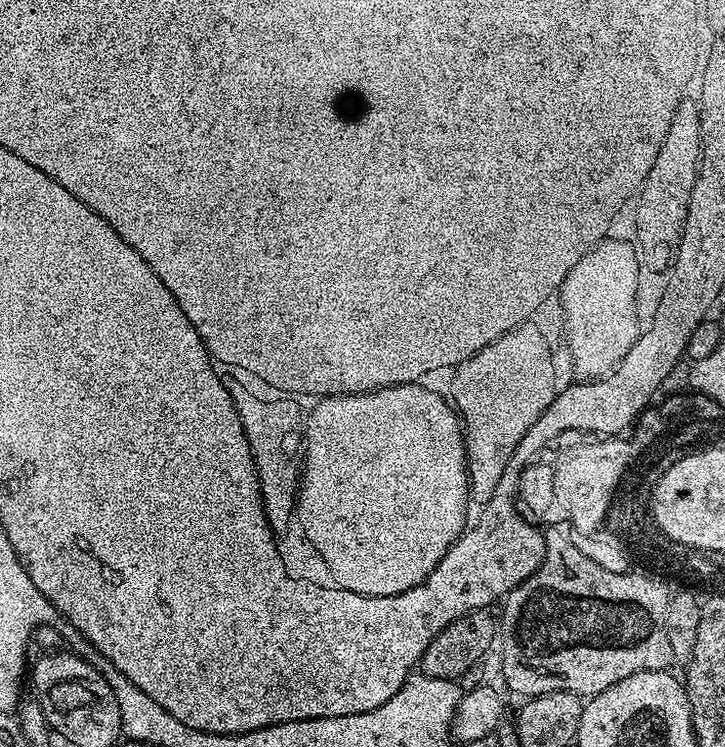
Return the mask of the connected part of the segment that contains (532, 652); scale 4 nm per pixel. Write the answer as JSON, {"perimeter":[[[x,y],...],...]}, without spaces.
{"perimeter":[[[545,527],[543,533],[546,554],[538,570],[508,593],[502,604],[500,672],[504,675],[505,686],[517,692],[520,698],[551,692],[572,692],[581,698],[591,698],[614,686],[614,682],[630,678],[630,674],[667,669],[674,659],[672,634],[668,629],[668,603],[656,600],[658,596],[664,598],[664,588],[652,584],[652,580],[636,580],[636,576],[608,576],[608,572],[600,572],[596,564],[588,564],[584,556],[576,556],[552,527]]]}

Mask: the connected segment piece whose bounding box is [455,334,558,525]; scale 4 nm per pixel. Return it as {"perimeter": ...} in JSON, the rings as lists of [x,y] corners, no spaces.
{"perimeter":[[[512,334],[505,337],[503,341],[497,341],[491,348],[486,348],[484,352],[476,356],[476,359],[463,363],[456,375],[455,394],[459,400],[464,420],[467,420],[468,431],[464,433],[464,453],[466,454],[466,466],[468,467],[468,509],[466,518],[468,524],[473,525],[482,518],[482,510],[494,498],[494,490],[498,490],[498,482],[502,479],[502,474],[506,471],[506,465],[510,463],[510,458],[514,458],[514,450],[518,442],[522,442],[522,437],[526,435],[526,430],[542,418],[542,410],[554,402],[558,391],[556,376],[557,368],[549,360],[542,362],[540,355],[526,352],[526,349],[518,344],[518,340],[510,344],[508,342]]]}

